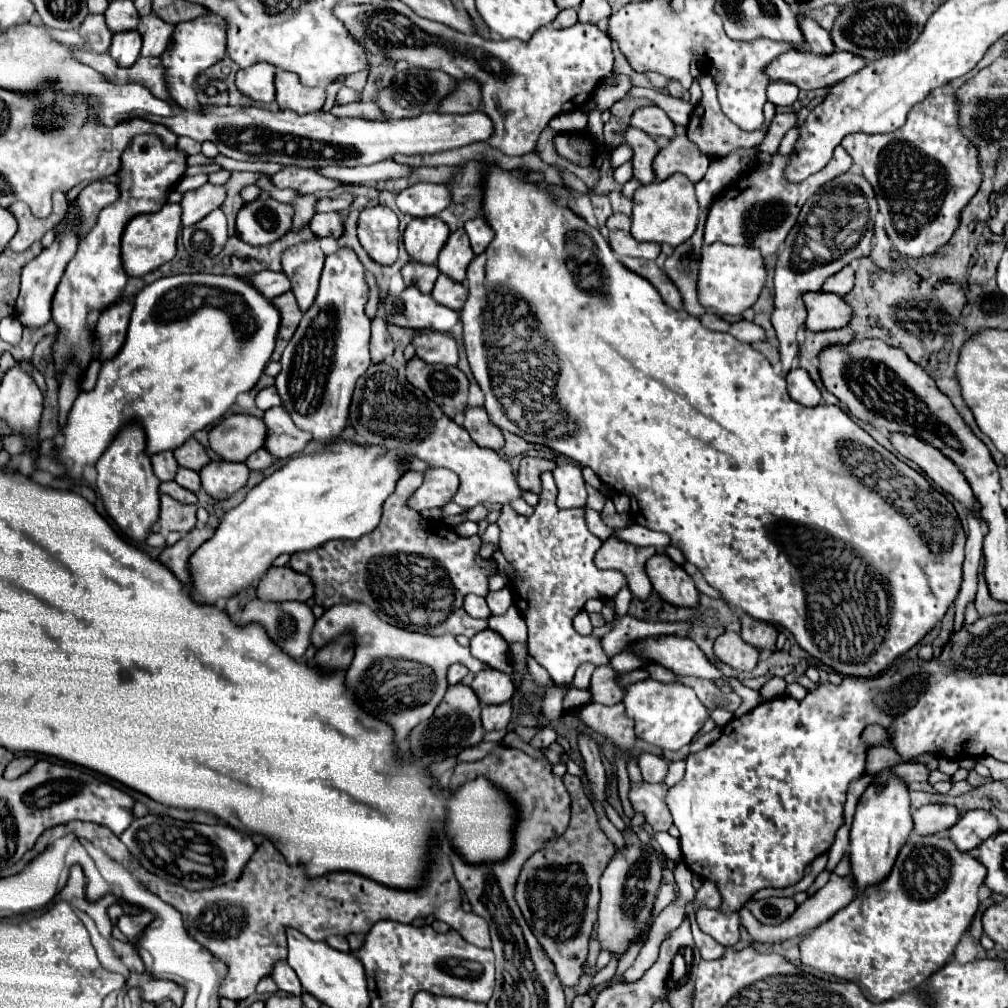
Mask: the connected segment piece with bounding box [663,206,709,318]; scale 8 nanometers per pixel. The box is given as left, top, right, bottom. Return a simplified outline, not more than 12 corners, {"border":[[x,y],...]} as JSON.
{"border":[[707,212],[695,234],[665,260],[663,272],[677,286],[685,312],[705,312],[697,298],[697,274]]}

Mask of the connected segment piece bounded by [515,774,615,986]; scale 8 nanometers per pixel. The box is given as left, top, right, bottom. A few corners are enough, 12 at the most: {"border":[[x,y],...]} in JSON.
{"border":[[581,780],[515,900],[561,984],[581,978],[615,854]]}

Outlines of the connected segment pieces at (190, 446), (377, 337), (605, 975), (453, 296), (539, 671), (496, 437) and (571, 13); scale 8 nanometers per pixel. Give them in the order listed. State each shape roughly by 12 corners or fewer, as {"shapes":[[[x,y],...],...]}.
{"shapes":[[[189,438],[175,460],[199,472],[209,456],[195,438]],[[383,318],[371,322],[371,362],[385,362],[395,346]],[[613,956],[596,973],[590,988],[610,982],[616,973],[619,957]],[[439,274],[431,296],[455,312],[467,300],[467,288]],[[532,656],[528,669],[538,687],[551,682],[549,674]],[[467,406],[463,426],[479,446],[501,450],[485,408]],[[561,10],[551,22],[553,28],[577,24],[577,10]]]}

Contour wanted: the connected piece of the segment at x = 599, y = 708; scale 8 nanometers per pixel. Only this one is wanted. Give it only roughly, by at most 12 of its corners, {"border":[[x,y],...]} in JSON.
{"border":[[593,702],[581,710],[587,728],[611,738],[623,752],[635,742],[623,702]]}

